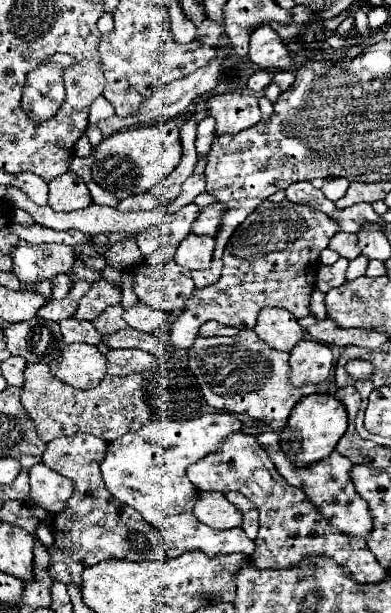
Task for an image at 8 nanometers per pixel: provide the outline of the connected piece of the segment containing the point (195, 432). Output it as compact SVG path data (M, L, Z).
M205 413L189 421L153 419L143 429L129 431L117 441L109 443L107 455L101 463L101 475L107 489L115 499L131 505L145 517L145 521L161 531L167 557L179 557L191 549L199 549L209 557L219 553L253 553L255 543L241 527L221 531L197 521L193 515L193 505L199 497L199 491L185 473L189 465L219 449L219 445L231 433L239 433L241 429L243 423L231 413Z

